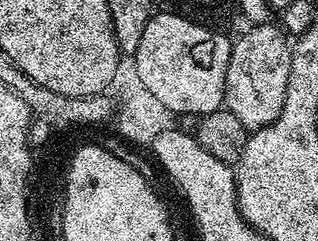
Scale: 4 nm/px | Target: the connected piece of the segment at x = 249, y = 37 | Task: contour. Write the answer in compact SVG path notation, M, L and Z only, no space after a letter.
M275 23L253 25L249 29L233 41L224 83L223 105L241 119L249 132L253 132L276 121L281 113L289 84L292 46L284 30Z

